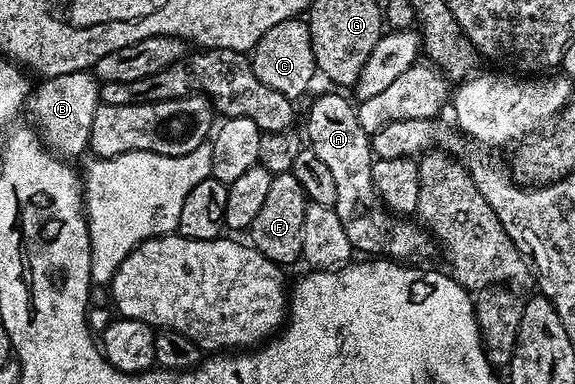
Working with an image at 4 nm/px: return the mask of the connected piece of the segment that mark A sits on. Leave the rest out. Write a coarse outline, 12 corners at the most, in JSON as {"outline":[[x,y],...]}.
{"outline":[[342,95],[306,115],[309,150],[336,180],[355,252],[426,261],[436,240],[388,210],[370,180],[371,135]]}

